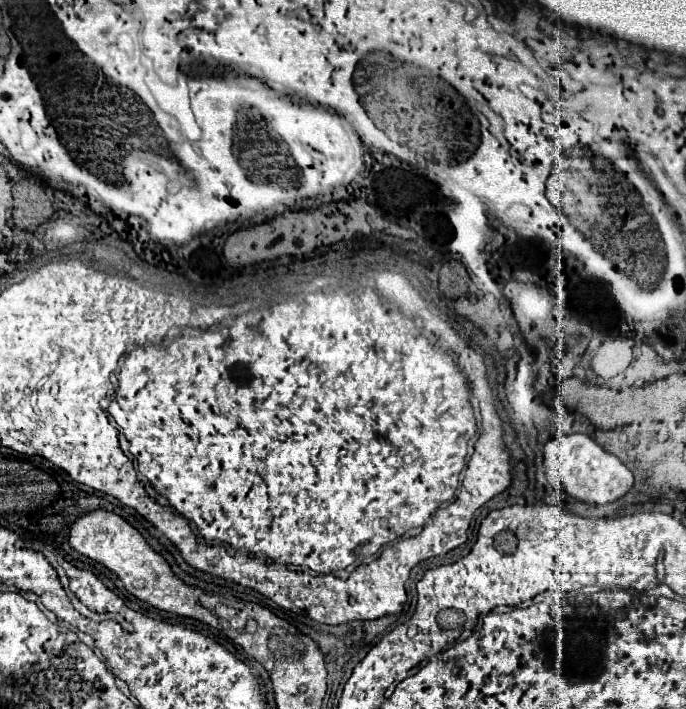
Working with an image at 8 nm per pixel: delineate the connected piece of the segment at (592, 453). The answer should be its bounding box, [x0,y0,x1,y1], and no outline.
[545,434,633,504]

